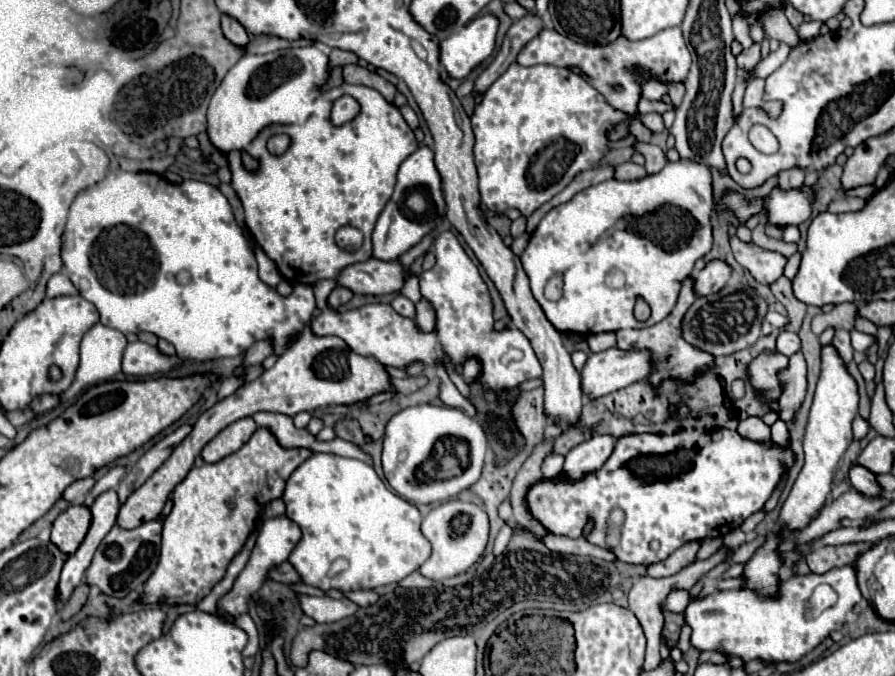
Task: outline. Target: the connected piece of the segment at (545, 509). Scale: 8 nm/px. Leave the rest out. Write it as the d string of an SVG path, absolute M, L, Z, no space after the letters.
M720 429L714 437L710 433L696 431L680 431L674 435L628 435L616 441L616 449L604 467L596 473L586 475L582 481L570 485L564 483L560 477L544 479L530 487L528 491L528 507L532 515L554 535L566 537L580 537L586 519L594 519L594 529L590 531L590 543L598 547L606 545L606 521L614 507L622 509L626 521L622 525L622 539L618 547L610 549L616 557L624 563L634 565L652 565L664 561L672 555L678 547L690 541L702 541L706 537L724 537L732 529L740 527L752 513L760 511L776 485L786 467L794 463L792 449L776 447L770 443L754 443L738 435L738 431Z

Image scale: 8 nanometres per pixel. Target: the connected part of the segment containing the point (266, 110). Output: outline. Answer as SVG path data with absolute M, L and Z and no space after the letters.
M290 47L280 49L266 55L246 55L242 57L222 79L220 87L214 91L208 105L208 139L220 153L230 153L236 149L244 149L250 141L254 141L256 133L268 125L290 125L304 123L310 113L314 101L320 97L322 85L328 81L330 67L328 55L320 47Z

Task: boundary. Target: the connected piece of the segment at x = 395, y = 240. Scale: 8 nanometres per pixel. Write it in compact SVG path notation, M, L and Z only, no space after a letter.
M418 147L398 171L398 181L394 187L394 195L386 203L380 213L374 233L372 233L372 257L380 261L394 261L416 243L422 241L424 235L438 229L446 213L440 173L434 165L434 151L430 147Z

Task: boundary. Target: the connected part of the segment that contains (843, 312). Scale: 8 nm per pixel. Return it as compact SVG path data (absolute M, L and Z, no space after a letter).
M840 303L830 313L816 315L812 321L812 331L820 335L824 329L854 329L854 321L858 317L858 305L856 303Z

